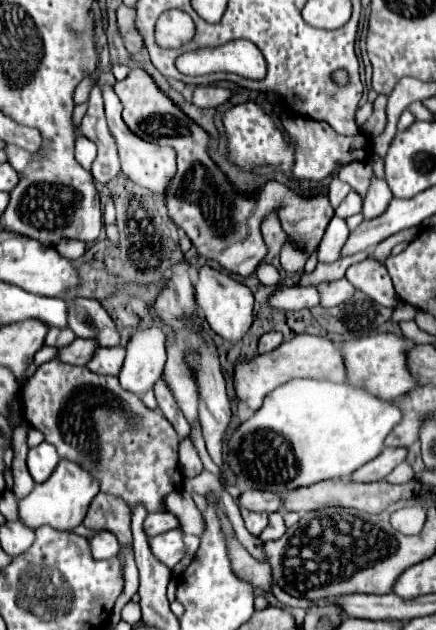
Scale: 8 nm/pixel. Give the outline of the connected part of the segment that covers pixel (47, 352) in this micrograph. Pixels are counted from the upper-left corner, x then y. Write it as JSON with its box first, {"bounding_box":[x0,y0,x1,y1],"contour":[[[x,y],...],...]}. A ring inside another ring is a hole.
{"bounding_box":[33,346,58,367],"contour":[[[43,346],[34,356],[33,362],[36,367],[56,357],[58,348]]]}

